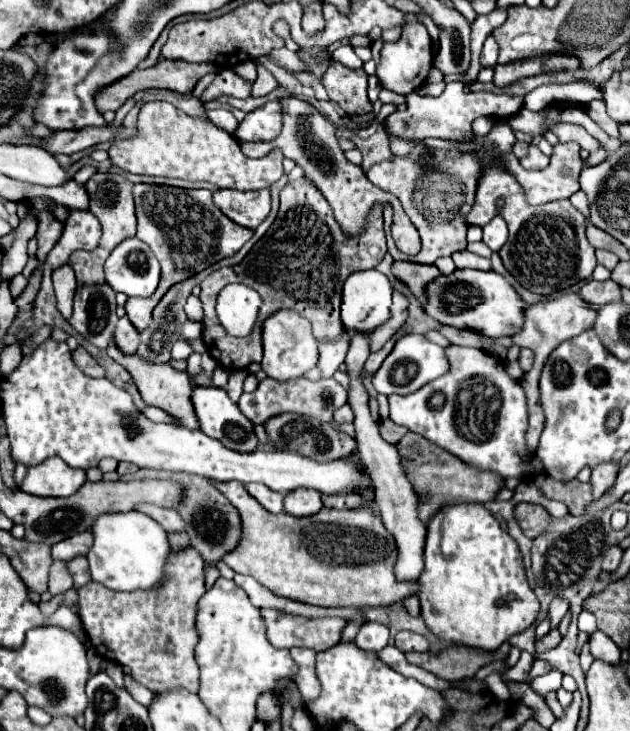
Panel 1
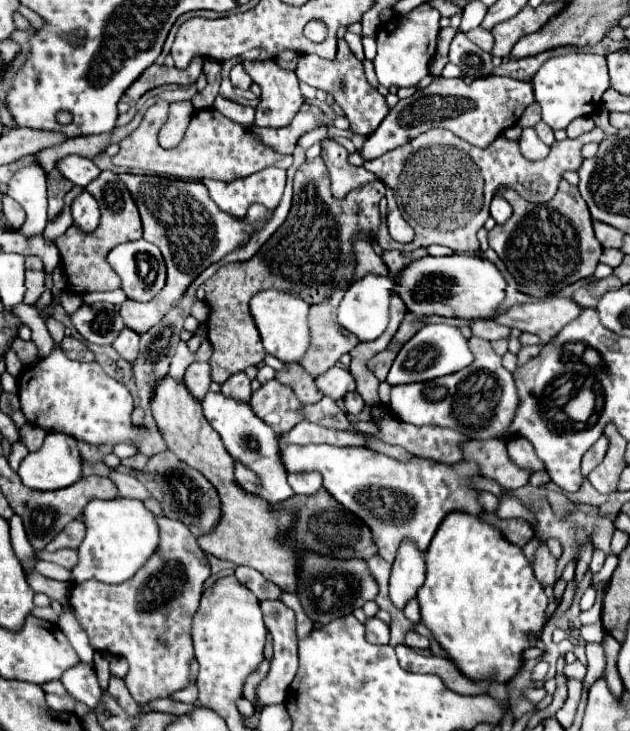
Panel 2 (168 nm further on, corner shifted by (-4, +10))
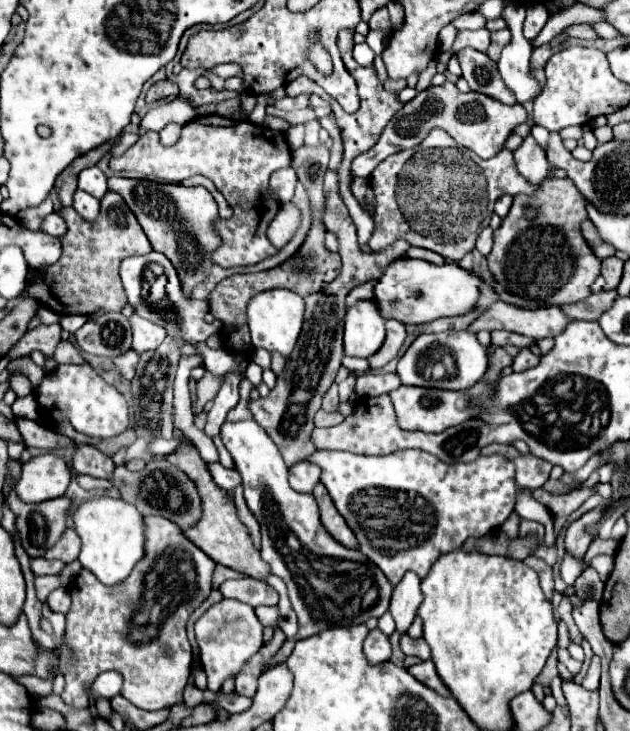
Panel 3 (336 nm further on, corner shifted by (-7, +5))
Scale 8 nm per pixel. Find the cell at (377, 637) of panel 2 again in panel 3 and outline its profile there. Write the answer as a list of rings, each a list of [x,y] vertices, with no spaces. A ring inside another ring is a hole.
[[[375,628],[365,638],[363,652],[369,662],[387,662],[391,658],[391,642],[379,628]]]

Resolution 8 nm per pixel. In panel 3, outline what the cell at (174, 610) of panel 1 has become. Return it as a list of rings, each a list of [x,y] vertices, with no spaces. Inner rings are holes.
[[[145,516],[145,522],[147,522],[145,556],[141,562],[137,562],[127,582],[121,582],[119,586],[109,588],[109,586],[103,586],[95,578],[95,574],[91,574],[89,570],[81,570],[69,588],[71,610],[67,612],[65,636],[71,648],[75,650],[77,664],[75,668],[63,670],[67,686],[61,698],[71,708],[87,708],[85,686],[91,686],[91,682],[105,670],[119,670],[123,674],[125,682],[121,688],[121,696],[127,698],[137,708],[159,710],[159,708],[183,702],[183,688],[187,684],[187,678],[191,674],[191,664],[193,664],[193,648],[189,644],[185,626],[193,610],[211,592],[211,574],[213,574],[215,562],[205,552],[201,552],[189,538],[185,538],[183,530],[175,526],[175,522],[167,522],[167,518],[161,518],[161,516]],[[137,614],[145,614],[147,624],[155,624],[155,634],[151,634],[151,630],[141,630],[133,634],[133,624],[141,624]]]

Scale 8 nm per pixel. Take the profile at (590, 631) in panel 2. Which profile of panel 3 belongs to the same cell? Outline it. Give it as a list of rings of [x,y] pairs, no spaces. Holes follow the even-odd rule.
[[[593,656],[589,670],[587,670],[585,678],[581,680],[581,686],[583,686],[583,688],[587,688],[587,690],[599,688],[599,672],[601,672],[601,666],[599,666],[599,658],[597,658],[597,656]]]

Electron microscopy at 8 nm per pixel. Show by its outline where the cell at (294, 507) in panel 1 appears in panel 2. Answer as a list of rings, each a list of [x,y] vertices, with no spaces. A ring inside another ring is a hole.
[[[316,471],[288,473],[288,483],[296,495],[314,495],[322,487],[322,477]]]

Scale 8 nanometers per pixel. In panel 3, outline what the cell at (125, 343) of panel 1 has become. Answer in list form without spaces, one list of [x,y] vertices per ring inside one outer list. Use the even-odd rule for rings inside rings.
[[[127,350],[125,354],[117,356],[113,362],[115,362],[115,366],[119,368],[119,372],[121,372],[127,380],[131,380],[131,378],[135,376],[135,366],[137,366],[137,362],[139,362],[139,354],[137,354],[135,350]]]

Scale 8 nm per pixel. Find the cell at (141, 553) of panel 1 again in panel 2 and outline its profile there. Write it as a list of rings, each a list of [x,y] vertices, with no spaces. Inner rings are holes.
[[[110,499],[110,501],[90,501],[84,509],[82,521],[86,525],[86,537],[78,547],[78,565],[72,569],[74,581],[86,581],[86,579],[98,579],[102,583],[124,583],[128,577],[132,577],[156,551],[158,547],[158,525],[154,515],[144,507],[142,501],[136,499]]]

